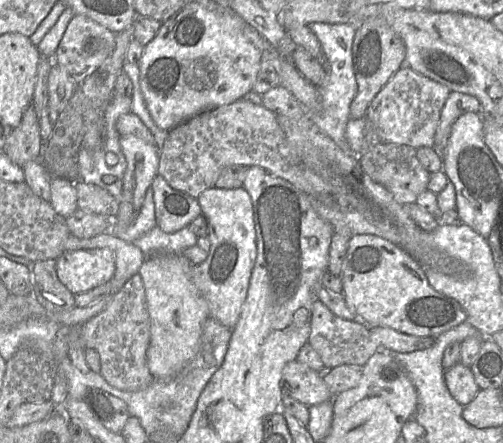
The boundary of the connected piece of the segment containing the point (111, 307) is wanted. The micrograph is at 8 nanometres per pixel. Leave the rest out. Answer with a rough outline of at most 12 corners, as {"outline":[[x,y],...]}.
{"outline":[[140,273],[81,324],[111,386],[140,391],[150,315]]}

